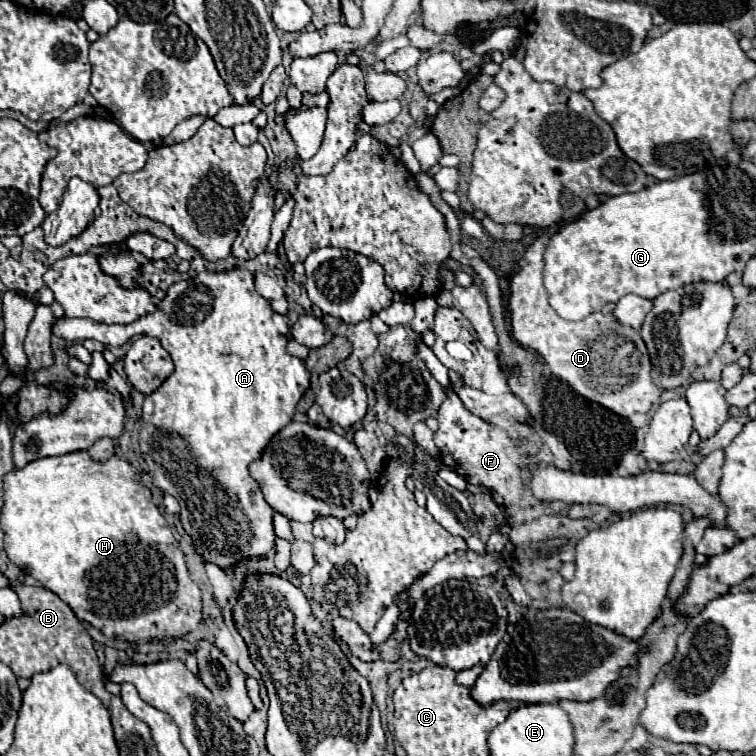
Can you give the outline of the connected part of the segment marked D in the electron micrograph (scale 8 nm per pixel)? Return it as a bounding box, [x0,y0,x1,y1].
[510,237,660,417]

